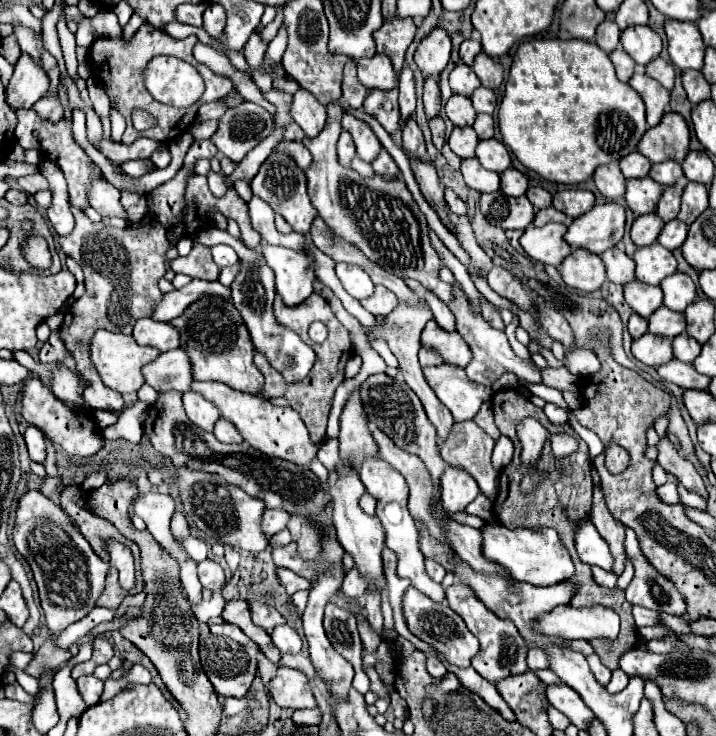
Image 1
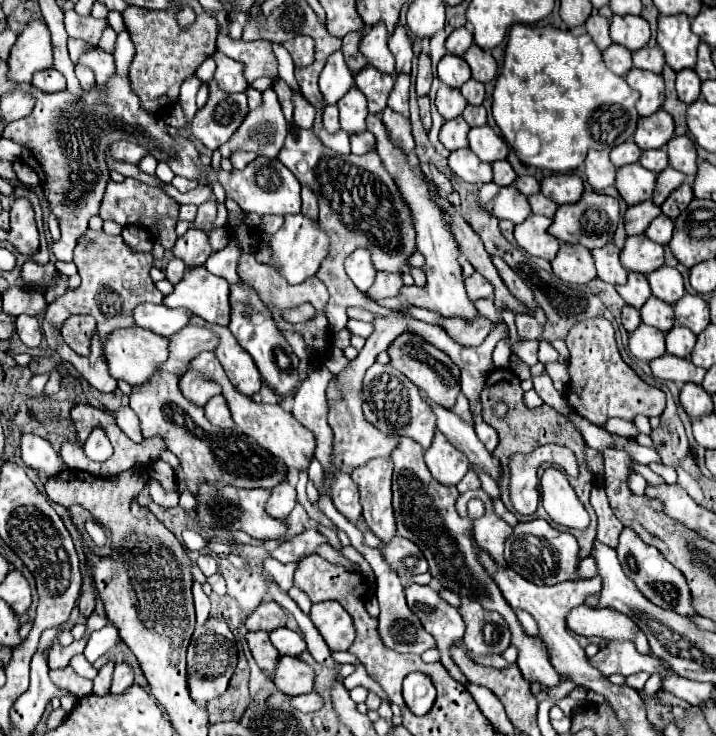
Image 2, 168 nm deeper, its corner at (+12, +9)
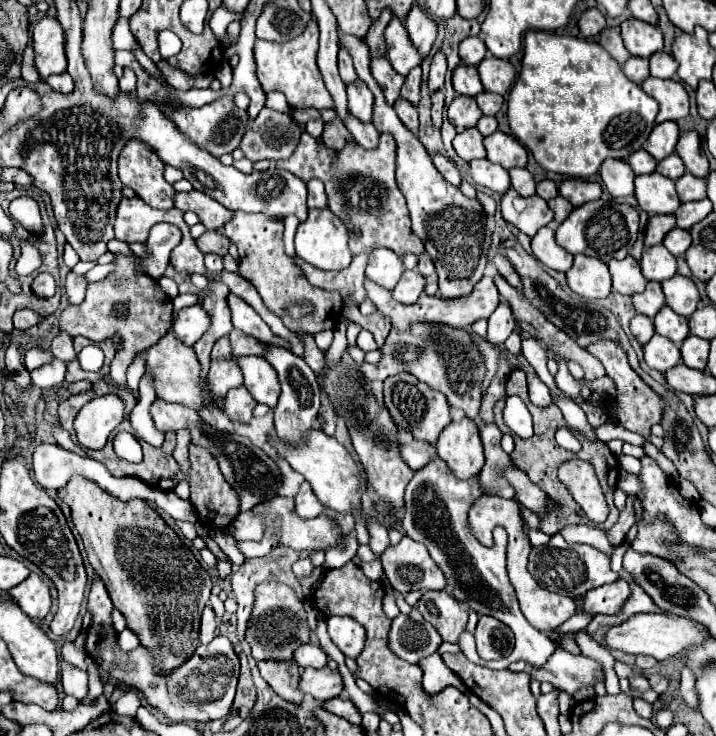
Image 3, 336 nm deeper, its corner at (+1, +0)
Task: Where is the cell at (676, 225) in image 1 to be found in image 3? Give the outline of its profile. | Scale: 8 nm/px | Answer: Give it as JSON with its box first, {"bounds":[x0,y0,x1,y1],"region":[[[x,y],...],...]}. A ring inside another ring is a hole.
{"bounds":[663,228,691,256],"region":[[[673,228],[665,240],[663,240],[663,246],[673,254],[673,256],[681,256],[687,252],[687,248],[691,246],[691,234],[687,230],[681,230],[681,228]]]}

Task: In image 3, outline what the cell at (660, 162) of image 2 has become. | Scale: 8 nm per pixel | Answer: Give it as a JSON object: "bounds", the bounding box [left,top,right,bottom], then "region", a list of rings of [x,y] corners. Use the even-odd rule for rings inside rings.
{"bounds":[657,154,685,180],"region":[[[671,154],[657,164],[657,172],[671,178],[671,180],[677,180],[685,174],[685,166],[683,166],[683,160],[677,154]]]}

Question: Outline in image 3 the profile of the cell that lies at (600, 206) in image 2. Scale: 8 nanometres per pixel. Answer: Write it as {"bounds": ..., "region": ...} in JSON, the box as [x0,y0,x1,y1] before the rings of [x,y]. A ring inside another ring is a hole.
{"bounds":[555,192,639,262],"region":[[[603,192],[601,200],[587,202],[571,212],[567,220],[563,220],[557,226],[555,238],[561,248],[565,248],[569,254],[585,254],[599,258],[603,262],[609,262],[613,258],[625,258],[627,246],[637,240],[639,230],[639,214],[633,206],[625,202],[615,202],[607,192]]]}

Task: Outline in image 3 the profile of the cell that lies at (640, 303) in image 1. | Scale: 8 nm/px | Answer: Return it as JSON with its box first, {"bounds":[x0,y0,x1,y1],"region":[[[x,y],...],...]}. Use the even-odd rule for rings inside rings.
{"bounds":[633,282,665,318],"region":[[[649,282],[645,292],[633,296],[633,306],[639,314],[655,318],[655,314],[665,306],[665,296],[659,282]]]}

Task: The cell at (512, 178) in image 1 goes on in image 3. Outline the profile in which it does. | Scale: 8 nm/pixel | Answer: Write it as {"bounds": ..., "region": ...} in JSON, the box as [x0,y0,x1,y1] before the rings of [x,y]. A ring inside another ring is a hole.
{"bounds":[511,168,535,196],"region":[[[511,168],[511,186],[521,194],[521,196],[531,196],[535,194],[535,180],[527,168]]]}

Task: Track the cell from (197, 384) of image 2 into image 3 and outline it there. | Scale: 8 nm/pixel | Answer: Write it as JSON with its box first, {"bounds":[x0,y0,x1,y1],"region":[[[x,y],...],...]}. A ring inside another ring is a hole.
{"bounds":[209,356,243,398],"region":[[[231,356],[231,360],[211,360],[211,370],[209,370],[209,388],[215,396],[223,398],[227,390],[233,386],[243,384],[243,372],[237,364],[237,358]]]}

